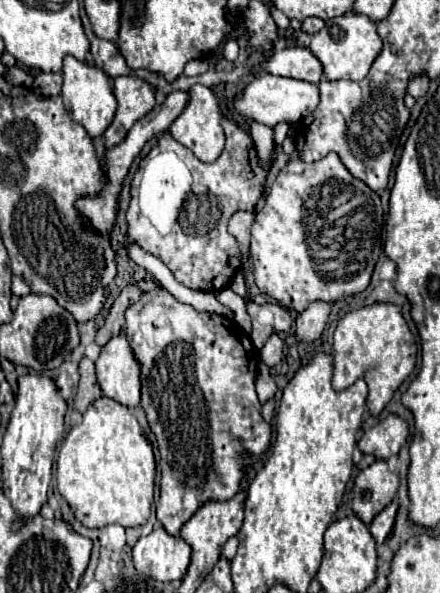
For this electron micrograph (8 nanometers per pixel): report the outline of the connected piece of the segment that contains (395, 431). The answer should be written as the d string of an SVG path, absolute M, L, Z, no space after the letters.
M388 414L382 422L368 428L358 440L358 448L364 454L374 454L378 458L390 458L398 454L402 444L408 438L408 424L396 414Z

